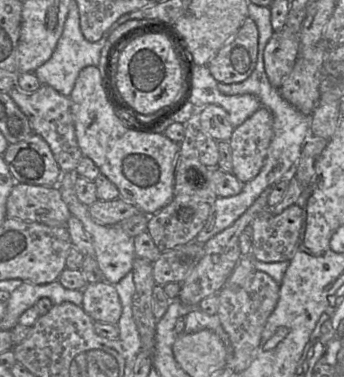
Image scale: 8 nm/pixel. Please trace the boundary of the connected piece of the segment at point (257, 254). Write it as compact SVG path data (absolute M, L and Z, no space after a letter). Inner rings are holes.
M291 205L280 214L272 214L268 208L251 222L252 256L265 263L289 261L296 250L302 224L302 209Z

